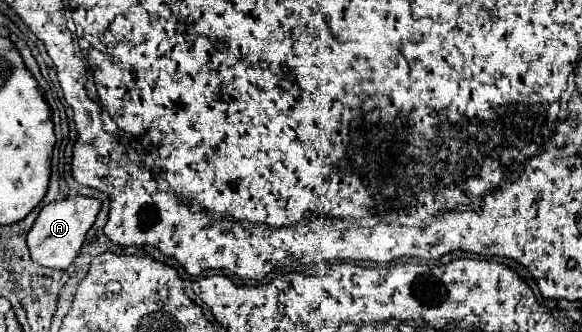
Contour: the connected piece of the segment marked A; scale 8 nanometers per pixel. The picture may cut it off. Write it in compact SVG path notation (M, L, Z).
M69 196L63 200L55 200L41 208L33 228L27 234L27 246L31 250L31 260L39 266L47 266L53 270L67 270L79 256L87 230L93 226L101 202L85 196Z

